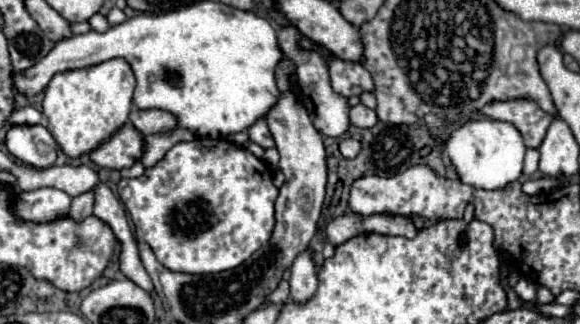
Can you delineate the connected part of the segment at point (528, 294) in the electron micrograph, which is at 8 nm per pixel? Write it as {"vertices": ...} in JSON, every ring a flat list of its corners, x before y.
{"vertices":[[521,276,519,282,515,284,515,290,517,290,517,296,519,296,521,300,525,300,525,302,537,302,537,300,535,300,535,290,537,290,537,288,535,288,535,282,533,282,533,280]]}

